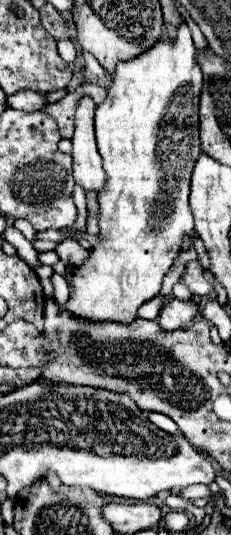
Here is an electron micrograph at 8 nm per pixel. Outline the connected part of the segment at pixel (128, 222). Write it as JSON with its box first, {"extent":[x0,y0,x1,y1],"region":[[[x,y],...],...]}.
{"extent":[61,22,203,324],"region":[[[187,22],[179,24],[175,42],[161,38],[161,42],[155,44],[155,48],[151,48],[151,52],[145,52],[145,56],[137,56],[135,60],[129,60],[129,62],[123,62],[117,66],[117,72],[113,74],[111,86],[107,90],[107,100],[103,104],[99,104],[97,112],[95,112],[97,146],[99,146],[99,154],[103,158],[103,168],[107,172],[105,186],[97,194],[97,202],[99,202],[99,242],[89,248],[89,258],[81,266],[69,266],[65,272],[65,278],[71,284],[71,294],[69,294],[69,300],[65,304],[61,304],[61,308],[67,310],[71,316],[75,316],[75,318],[79,316],[81,320],[89,320],[89,322],[95,320],[95,322],[131,324],[137,316],[139,306],[159,294],[161,280],[167,274],[167,270],[173,266],[177,254],[183,250],[185,238],[191,238],[193,242],[197,242],[197,236],[193,234],[193,214],[189,208],[189,186],[191,186],[193,166],[201,154],[201,142],[199,142],[199,92],[201,92],[201,82],[203,82],[203,74],[201,74],[199,64],[195,62],[195,46],[191,46],[191,30],[189,30]]]}

